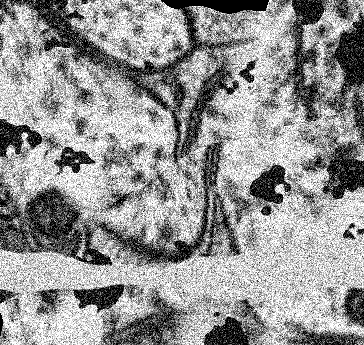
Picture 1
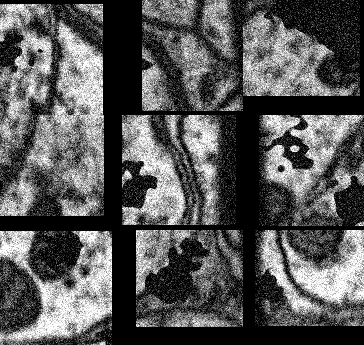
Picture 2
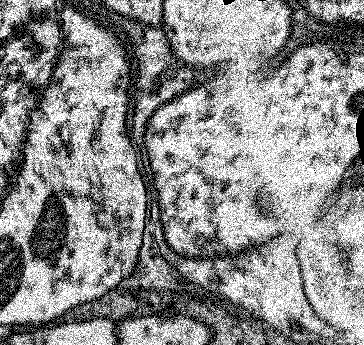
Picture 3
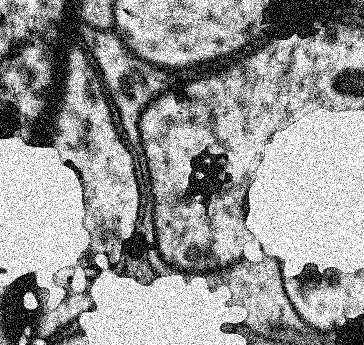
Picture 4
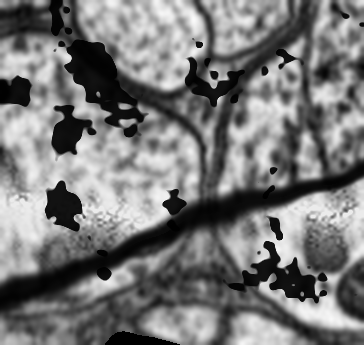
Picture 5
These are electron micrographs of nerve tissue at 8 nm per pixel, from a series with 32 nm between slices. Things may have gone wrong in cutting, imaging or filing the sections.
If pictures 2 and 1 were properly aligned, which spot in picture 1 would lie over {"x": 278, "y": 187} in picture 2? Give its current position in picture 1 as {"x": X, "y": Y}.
{"x": 38, "y": 197}

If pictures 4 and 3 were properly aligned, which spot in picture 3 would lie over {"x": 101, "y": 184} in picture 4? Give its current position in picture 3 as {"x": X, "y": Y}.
{"x": 114, "y": 181}

